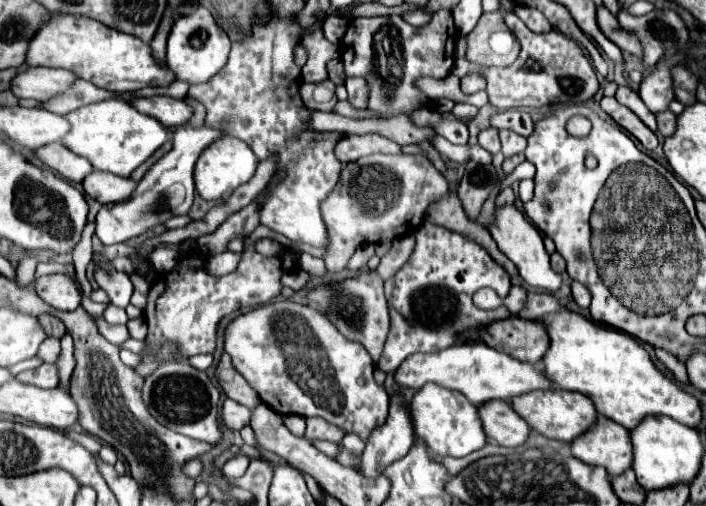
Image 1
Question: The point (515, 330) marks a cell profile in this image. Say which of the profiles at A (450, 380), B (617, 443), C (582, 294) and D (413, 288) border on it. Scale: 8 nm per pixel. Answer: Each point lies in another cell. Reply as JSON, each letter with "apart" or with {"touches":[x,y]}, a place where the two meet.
{"A":{"touches":[510,355]},"B":"apart","C":"apart","D":{"touches":[487,325]}}

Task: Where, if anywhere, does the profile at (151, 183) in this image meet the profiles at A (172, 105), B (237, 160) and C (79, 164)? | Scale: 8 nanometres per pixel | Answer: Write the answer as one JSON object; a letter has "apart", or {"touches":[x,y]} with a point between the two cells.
{"A":{"touches":[179,125]},"B":{"touches":[198,159]},"C":"apart"}

